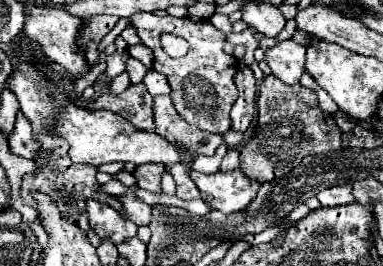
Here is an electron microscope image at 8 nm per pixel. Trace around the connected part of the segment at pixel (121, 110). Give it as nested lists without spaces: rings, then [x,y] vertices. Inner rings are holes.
[[[143,83],[129,85],[125,93],[121,95],[101,95],[97,99],[89,101],[89,109],[107,109],[113,111],[139,131],[155,131],[155,117],[153,117],[153,95],[147,91]]]

